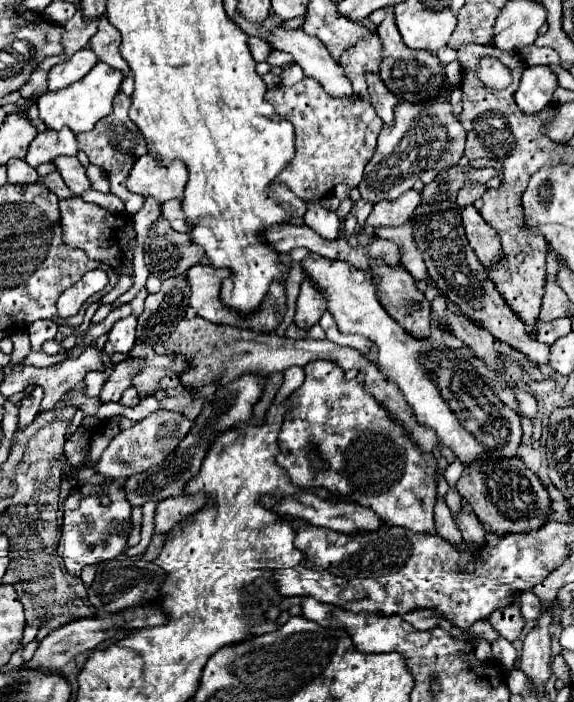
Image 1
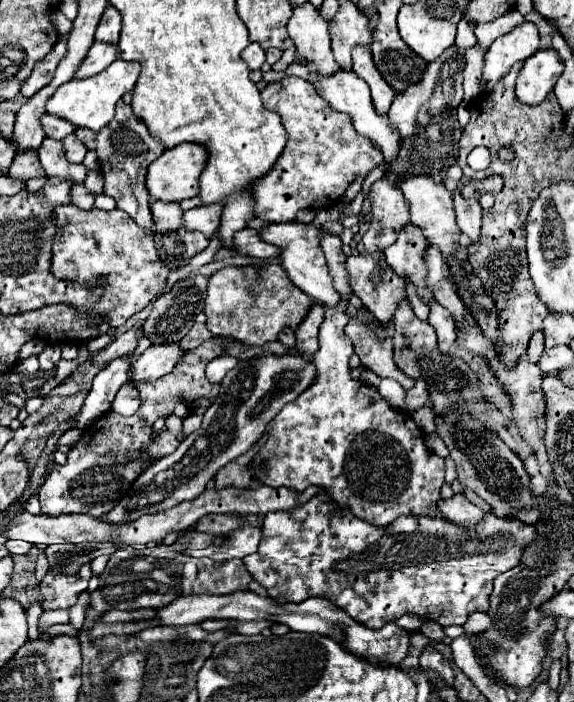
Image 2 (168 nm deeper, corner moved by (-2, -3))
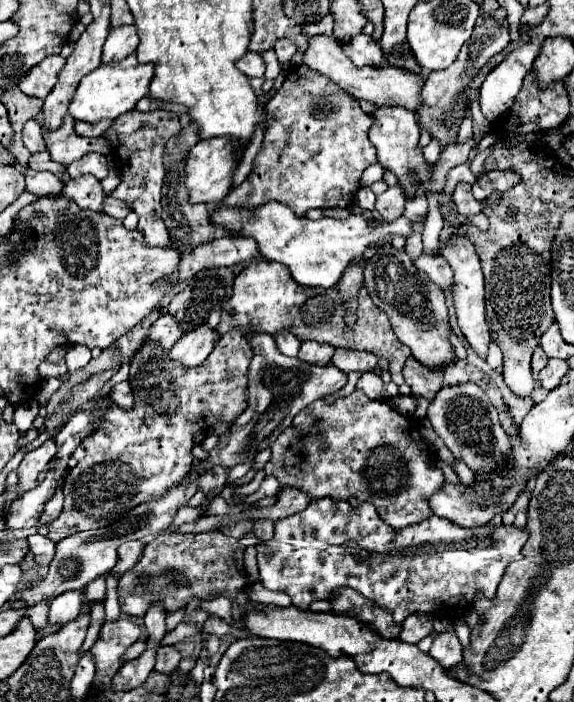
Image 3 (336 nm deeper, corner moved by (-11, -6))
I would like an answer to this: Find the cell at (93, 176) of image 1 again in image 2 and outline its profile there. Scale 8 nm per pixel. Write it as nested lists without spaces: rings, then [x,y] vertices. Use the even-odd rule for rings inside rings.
[[[88,171],[88,177],[86,177],[84,185],[94,195],[96,193],[102,193],[104,191],[104,177],[102,177],[102,173],[100,171]]]

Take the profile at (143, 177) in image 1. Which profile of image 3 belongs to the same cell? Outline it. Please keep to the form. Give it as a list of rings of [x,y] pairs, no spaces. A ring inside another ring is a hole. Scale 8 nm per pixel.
[[[207,138],[199,140],[187,158],[185,164],[185,186],[189,190],[191,202],[205,202],[205,204],[219,204],[233,186],[233,174],[239,162],[235,162],[235,142],[231,138]]]

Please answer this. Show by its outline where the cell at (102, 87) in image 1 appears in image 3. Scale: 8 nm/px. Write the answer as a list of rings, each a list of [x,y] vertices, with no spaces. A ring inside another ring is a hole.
[[[135,54],[127,56],[123,62],[101,64],[97,70],[83,76],[83,80],[71,100],[69,114],[75,120],[83,120],[83,122],[99,122],[105,118],[117,118],[125,112],[133,110],[135,104],[149,94],[149,84],[151,84],[153,74],[155,74],[155,66],[139,64]]]

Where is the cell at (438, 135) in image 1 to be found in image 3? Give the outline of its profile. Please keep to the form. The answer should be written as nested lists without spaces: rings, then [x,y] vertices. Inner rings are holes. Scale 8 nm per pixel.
[[[497,8],[493,10],[489,16],[485,16],[481,20],[481,24],[477,24],[473,28],[473,34],[471,38],[463,44],[457,60],[445,68],[445,70],[437,70],[437,72],[431,72],[427,76],[427,82],[421,90],[421,98],[423,98],[423,104],[421,108],[417,110],[417,116],[419,116],[419,126],[425,128],[435,140],[441,142],[441,146],[447,146],[447,144],[453,144],[457,140],[457,130],[459,130],[459,124],[461,120],[465,118],[465,88],[467,84],[473,80],[473,76],[479,72],[479,68],[495,54],[499,54],[507,44],[509,44],[509,26],[503,24],[503,20],[507,18],[507,10],[505,8]]]

